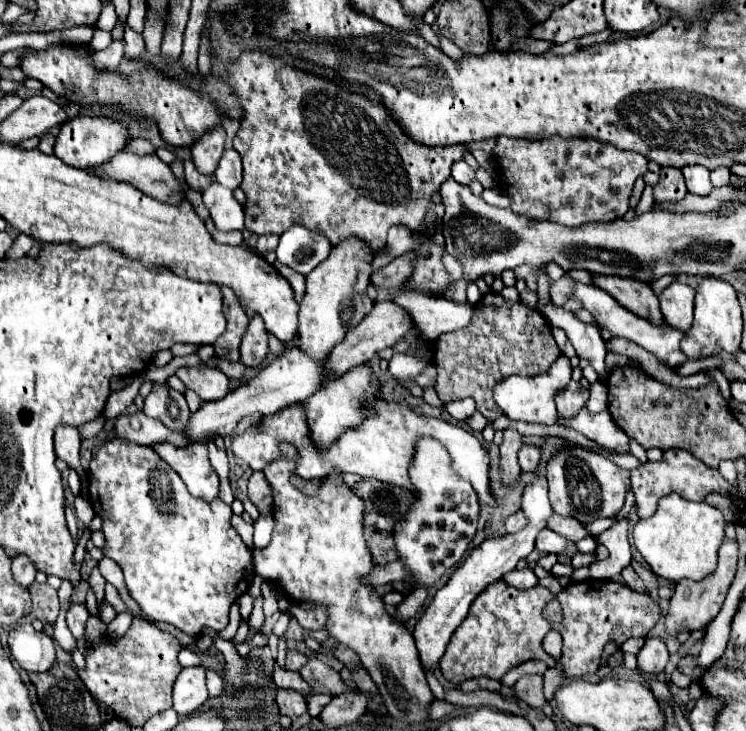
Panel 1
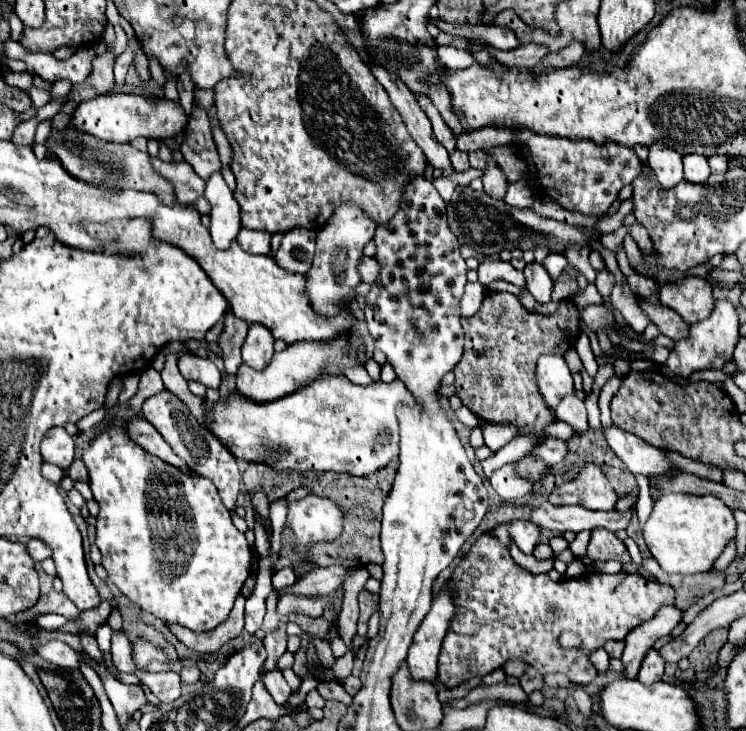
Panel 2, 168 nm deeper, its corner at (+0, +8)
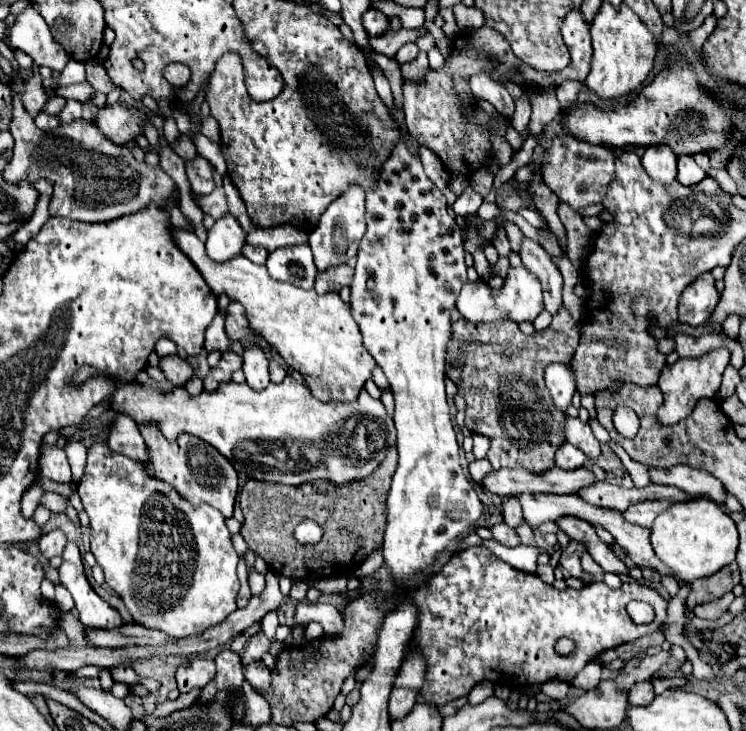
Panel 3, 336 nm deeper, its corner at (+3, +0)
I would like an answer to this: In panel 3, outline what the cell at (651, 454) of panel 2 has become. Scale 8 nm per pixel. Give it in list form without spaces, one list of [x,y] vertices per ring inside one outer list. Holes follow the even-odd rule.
[[[675,465],[671,469],[655,469],[649,467],[651,481],[661,483],[661,485],[673,485],[687,495],[693,497],[709,497],[719,505],[725,505],[727,491],[719,479],[709,475],[707,471],[699,471],[687,465]]]

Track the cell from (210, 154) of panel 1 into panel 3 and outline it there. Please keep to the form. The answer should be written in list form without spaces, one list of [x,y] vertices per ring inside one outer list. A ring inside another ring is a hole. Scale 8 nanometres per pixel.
[[[197,155],[193,161],[187,161],[187,177],[195,195],[209,195],[215,189],[213,183],[213,167],[207,159]]]

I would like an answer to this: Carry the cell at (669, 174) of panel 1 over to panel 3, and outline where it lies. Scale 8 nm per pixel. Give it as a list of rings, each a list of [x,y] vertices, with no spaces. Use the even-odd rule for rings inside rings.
[[[647,147],[641,163],[655,181],[673,183],[677,177],[677,155],[669,147]]]

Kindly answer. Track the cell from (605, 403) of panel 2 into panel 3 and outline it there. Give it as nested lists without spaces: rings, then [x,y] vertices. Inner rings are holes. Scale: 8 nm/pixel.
[[[611,443],[611,447],[613,447],[613,451],[619,455],[619,459],[623,461],[625,469],[631,471],[631,479],[633,479],[635,487],[645,487],[645,485],[651,481],[651,479],[649,479],[649,471],[647,471],[647,467],[641,465],[641,463],[637,463],[637,461],[633,461],[625,451],[621,451],[621,449],[617,447],[617,443]]]

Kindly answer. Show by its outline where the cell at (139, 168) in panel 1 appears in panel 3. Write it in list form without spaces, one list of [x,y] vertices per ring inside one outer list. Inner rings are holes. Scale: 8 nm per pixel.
[[[221,187],[215,189],[207,197],[199,197],[199,207],[203,209],[205,215],[211,215],[213,219],[221,219],[221,217],[225,217],[229,213],[227,199],[225,199],[225,191]]]

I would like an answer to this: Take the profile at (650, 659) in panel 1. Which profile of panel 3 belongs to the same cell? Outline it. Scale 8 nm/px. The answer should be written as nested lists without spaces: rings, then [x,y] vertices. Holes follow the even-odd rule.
[[[641,681],[641,683],[635,683],[629,693],[627,693],[627,701],[629,701],[629,707],[643,707],[643,705],[649,705],[653,701],[655,693],[653,693],[653,685],[649,681]]]

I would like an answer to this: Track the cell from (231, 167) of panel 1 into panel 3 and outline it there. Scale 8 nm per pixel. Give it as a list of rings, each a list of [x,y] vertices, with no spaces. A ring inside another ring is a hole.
[[[205,117],[205,121],[203,121],[203,125],[201,125],[201,133],[205,135],[205,137],[209,137],[211,141],[219,141],[219,123],[217,123],[217,119],[215,117]]]

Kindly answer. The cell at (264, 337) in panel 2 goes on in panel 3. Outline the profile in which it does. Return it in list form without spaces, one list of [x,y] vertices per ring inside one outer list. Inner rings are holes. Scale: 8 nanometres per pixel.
[[[251,345],[243,353],[243,371],[247,375],[247,385],[255,391],[261,391],[269,385],[269,361],[263,349]]]

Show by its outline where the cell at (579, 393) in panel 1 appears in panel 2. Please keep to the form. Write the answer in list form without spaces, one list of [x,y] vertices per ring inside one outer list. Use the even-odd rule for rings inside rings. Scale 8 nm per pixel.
[[[576,393],[566,395],[566,397],[560,401],[560,405],[554,409],[554,413],[556,413],[556,419],[570,423],[576,433],[588,431],[586,407],[584,407],[584,401],[582,401]]]

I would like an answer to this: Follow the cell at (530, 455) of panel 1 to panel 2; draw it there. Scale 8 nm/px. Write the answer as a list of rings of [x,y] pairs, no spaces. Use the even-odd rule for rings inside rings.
[[[546,439],[546,441],[542,441],[540,445],[534,447],[532,455],[542,459],[546,465],[556,465],[566,455],[566,443],[558,441],[558,439]]]

